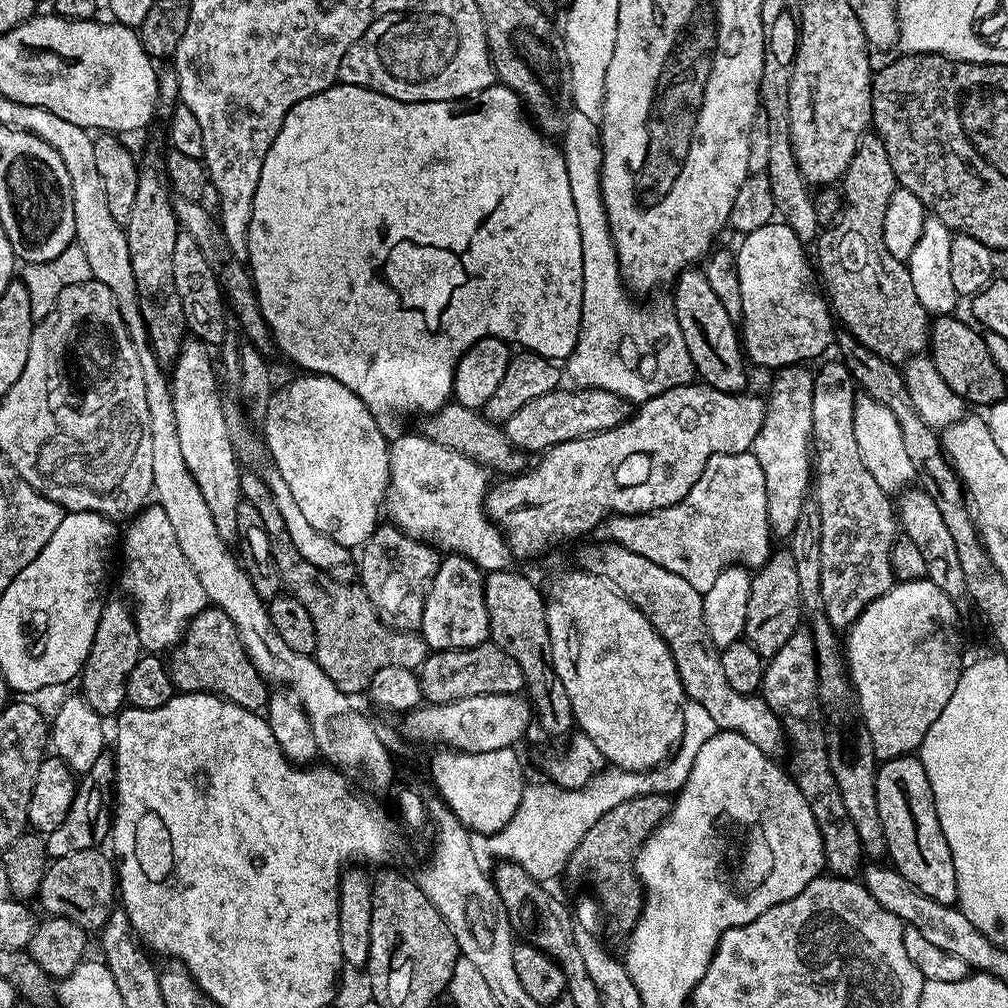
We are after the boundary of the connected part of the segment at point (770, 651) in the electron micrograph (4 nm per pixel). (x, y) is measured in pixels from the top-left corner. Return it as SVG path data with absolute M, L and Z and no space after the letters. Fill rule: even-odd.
M787 550L773 551L768 563L752 572L750 582L750 606L746 606L746 626L743 639L748 641L758 654L771 658L790 642L790 638L802 624L797 571L794 559Z

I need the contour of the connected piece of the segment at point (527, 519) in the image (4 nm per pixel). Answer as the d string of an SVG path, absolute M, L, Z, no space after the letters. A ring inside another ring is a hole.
M691 382L686 385L674 386L658 397L650 398L641 403L633 411L627 420L623 420L618 426L614 426L605 432L594 432L592 436L583 436L577 440L567 440L561 444L555 444L547 452L539 457L536 466L527 472L521 471L519 474L501 479L501 484L496 483L491 487L488 495L484 497L484 510L488 513L488 519L504 533L504 539L508 541L508 550L513 557L516 556L540 556L551 544L560 544L563 540L572 540L575 536L584 536L587 532L592 532L596 527L603 525L605 521L613 516L642 515L647 512L660 511L664 507L674 506L686 498L690 493L690 488L694 486L698 478L701 477L706 464L718 454L738 454L751 449L754 438L758 438L758 430L762 430L764 421L765 401L756 396L748 396L739 392L723 392L714 390L703 382Z

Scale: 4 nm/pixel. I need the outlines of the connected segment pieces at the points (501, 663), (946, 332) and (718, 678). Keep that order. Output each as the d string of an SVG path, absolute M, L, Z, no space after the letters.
M485 642L473 648L451 648L445 652L433 651L418 669L420 689L428 704L449 704L462 698L474 698L484 694L510 694L515 696L525 691L524 675L496 644Z
M955 315L936 316L930 324L930 355L942 382L969 405L991 406L1005 399L1006 378L998 370L983 335L971 323L955 320Z
M605 543L597 548L582 549L579 567L608 581L634 607L642 610L642 614L652 623L654 630L658 630L674 658L685 697L691 703L693 700L716 723L717 729L742 734L742 738L750 738L750 742L754 742L754 746L758 746L758 750L766 755L779 757L780 747L785 747L786 744L784 727L764 701L763 695L738 694L738 690L733 690L730 682L726 682L720 649L714 646L706 630L706 618L702 614L703 595L694 590L685 578L663 569L649 558L632 553L621 544Z

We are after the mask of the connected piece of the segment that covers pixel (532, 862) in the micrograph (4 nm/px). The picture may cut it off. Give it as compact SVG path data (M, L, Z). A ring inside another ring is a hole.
M680 750L659 768L653 768L650 772L627 772L608 766L581 789L559 788L551 782L529 783L510 822L506 822L500 832L487 837L488 848L494 855L500 856L496 858L518 857L519 863L524 865L536 881L552 880L559 872L563 873L567 869L568 860L582 842L586 830L590 830L590 826L594 826L594 822L598 822L602 814L642 794L668 796L679 792L690 774L695 757L695 751Z

